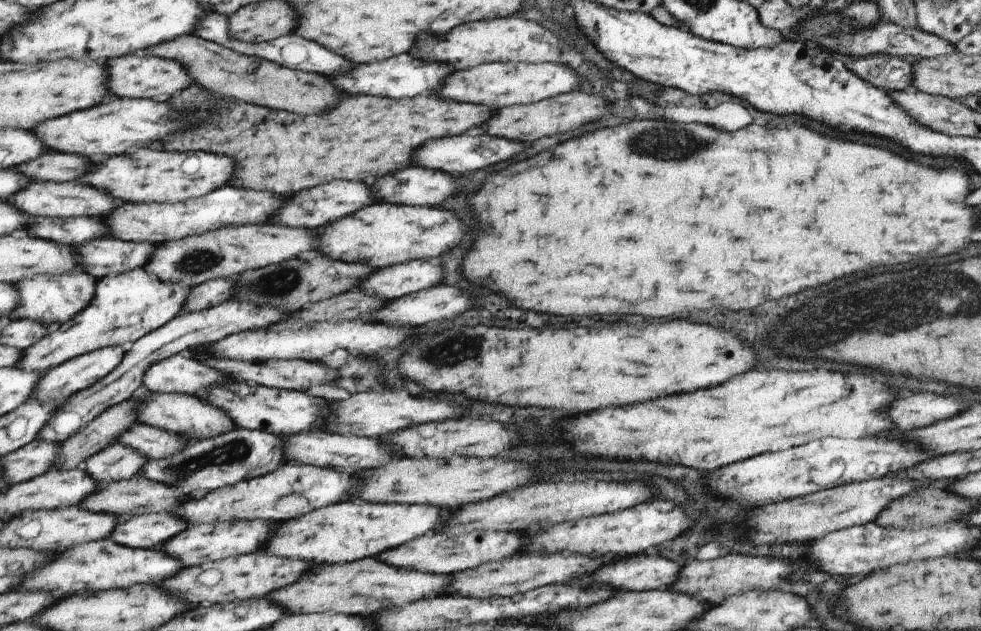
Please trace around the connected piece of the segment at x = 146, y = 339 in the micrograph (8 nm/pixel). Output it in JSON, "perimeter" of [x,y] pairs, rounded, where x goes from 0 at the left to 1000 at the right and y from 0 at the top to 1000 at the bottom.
{"perimeter":[[[236,472],[209,491],[183,494],[166,517],[130,547],[125,571],[111,593],[103,597],[103,602],[99,602],[93,612],[64,632],[62,640],[54,650],[54,656],[50,659],[44,678],[38,686],[37,696],[62,702],[67,694],[74,691],[83,677],[101,659],[105,650],[113,647],[113,643],[121,640],[140,623],[144,616],[144,602],[149,583],[162,571],[180,559],[192,559],[198,550],[219,545],[219,542],[223,542],[224,536],[229,536],[241,526],[275,520],[276,513],[284,510],[288,501],[294,501],[294,498],[284,494],[278,485],[258,485],[252,479],[240,479]]]}

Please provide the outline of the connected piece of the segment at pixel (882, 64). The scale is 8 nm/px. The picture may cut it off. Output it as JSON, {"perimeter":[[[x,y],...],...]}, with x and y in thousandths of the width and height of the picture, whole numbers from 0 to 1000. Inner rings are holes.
{"perimeter":[[[882,87],[866,90],[860,97],[865,114],[904,147],[926,143],[929,138],[929,103],[918,92]]]}

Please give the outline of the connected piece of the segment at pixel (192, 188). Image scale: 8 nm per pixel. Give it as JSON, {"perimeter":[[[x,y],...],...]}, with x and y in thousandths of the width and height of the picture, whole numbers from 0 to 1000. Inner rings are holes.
{"perimeter":[[[142,235],[135,244],[109,247],[106,257],[92,257],[90,273],[76,288],[90,292],[127,322],[181,322],[200,315],[231,292],[238,279],[238,250],[205,239],[170,241],[159,235]]]}

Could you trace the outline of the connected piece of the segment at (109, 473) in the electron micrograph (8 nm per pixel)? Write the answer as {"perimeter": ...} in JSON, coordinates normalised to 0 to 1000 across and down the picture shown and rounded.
{"perimeter":[[[115,702],[86,729],[86,746],[99,767],[129,761],[149,732],[138,713]]]}

